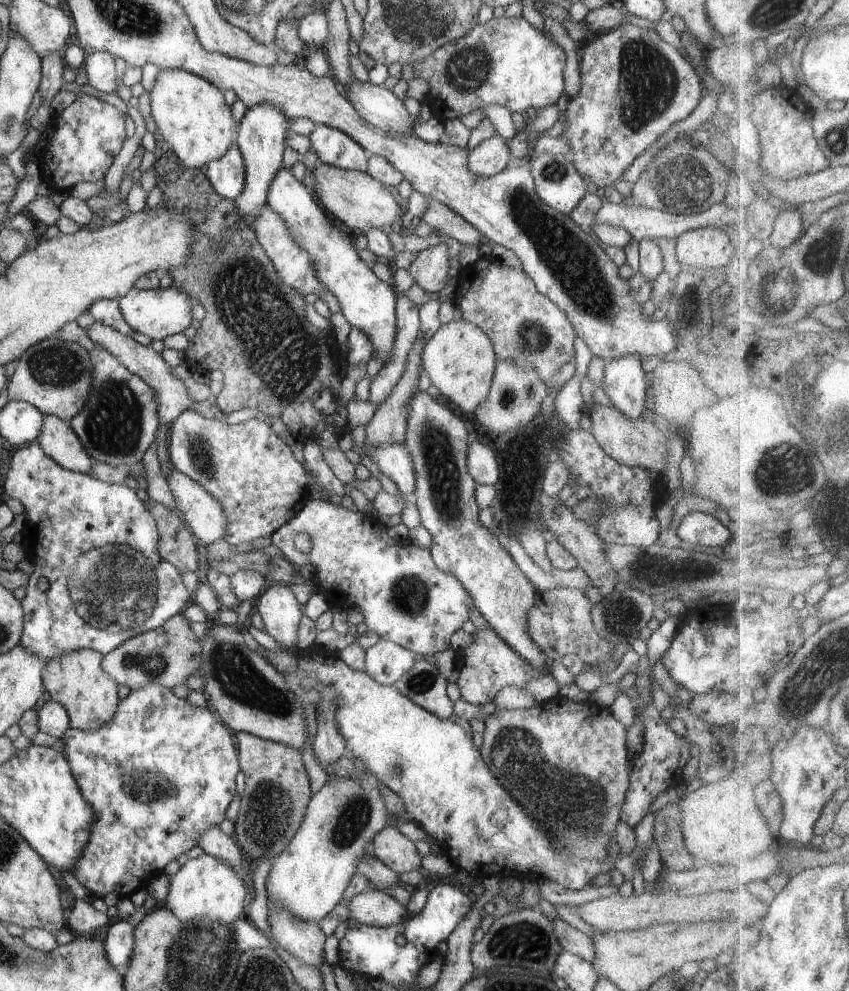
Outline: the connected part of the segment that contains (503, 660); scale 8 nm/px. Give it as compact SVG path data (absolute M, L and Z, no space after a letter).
M493 629L478 630L472 636L473 642L464 649L464 666L459 671L459 678L456 680L462 700L482 707L488 702L493 702L500 690L509 686L528 691L535 697L538 704L558 696L560 686L556 679L533 667L513 648L510 648Z

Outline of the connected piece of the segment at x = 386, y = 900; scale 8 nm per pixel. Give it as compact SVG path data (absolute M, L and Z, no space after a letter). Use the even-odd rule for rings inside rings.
M370 888L351 899L344 898L349 906L350 923L373 927L391 927L409 916L406 907L380 889Z

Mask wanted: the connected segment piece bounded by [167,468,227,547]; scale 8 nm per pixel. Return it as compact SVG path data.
M171 468L167 482L178 512L184 517L198 544L207 547L211 542L224 538L227 520L223 506L185 474Z

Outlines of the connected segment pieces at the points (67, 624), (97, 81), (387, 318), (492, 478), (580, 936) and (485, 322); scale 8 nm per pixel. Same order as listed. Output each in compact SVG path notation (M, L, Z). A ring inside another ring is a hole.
M36 441L12 449L11 453L4 492L20 500L28 512L19 539L34 565L26 596L20 602L23 631L19 644L24 650L43 659L80 649L95 650L104 656L126 639L162 626L194 601L181 572L159 555L155 518L134 489L96 480L88 473L66 470L46 456ZM40 578L48 580L47 590L40 590Z
M96 51L85 58L83 67L86 69L89 83L98 92L110 94L120 84L114 59L108 51Z
M282 168L277 172L270 183L266 205L280 216L296 244L310 255L317 279L338 299L346 320L352 327L368 333L373 351L379 354L384 364L391 355L396 334L397 291L393 285L374 275L372 269L360 259L352 236L330 222L316 196L294 178L292 171Z
M480 442L470 444L467 452L467 467L470 476L478 485L492 485L498 482L498 462L490 448Z
M550 915L553 931L559 940L562 950L571 952L588 962L592 962L595 955L593 940L579 929L572 927L556 915Z
M483 257L481 261L461 267L456 277L453 299L461 310L462 320L486 333L493 344L497 362L511 362L528 373L536 371L549 390L554 374L575 354L576 334L566 313L536 290L534 281L524 270L513 269L498 260L486 262Z

